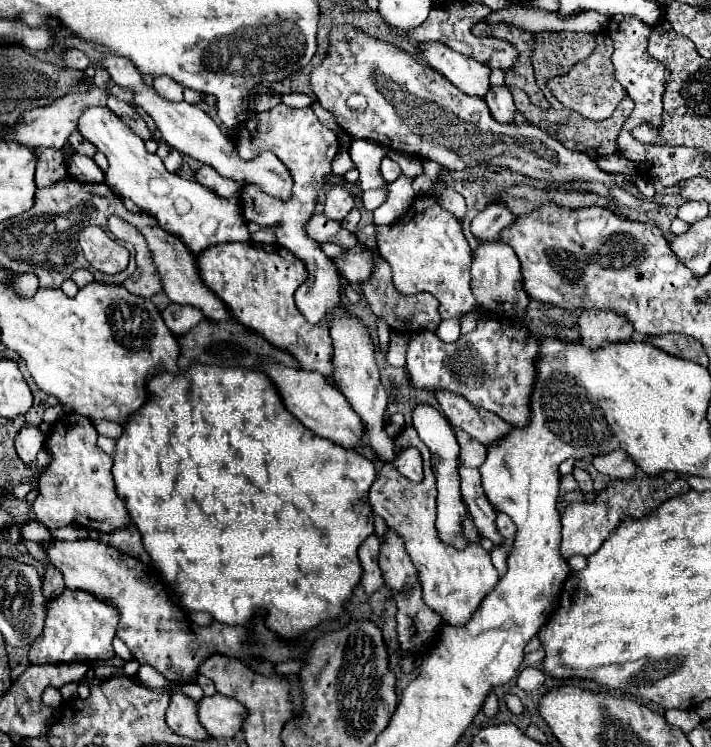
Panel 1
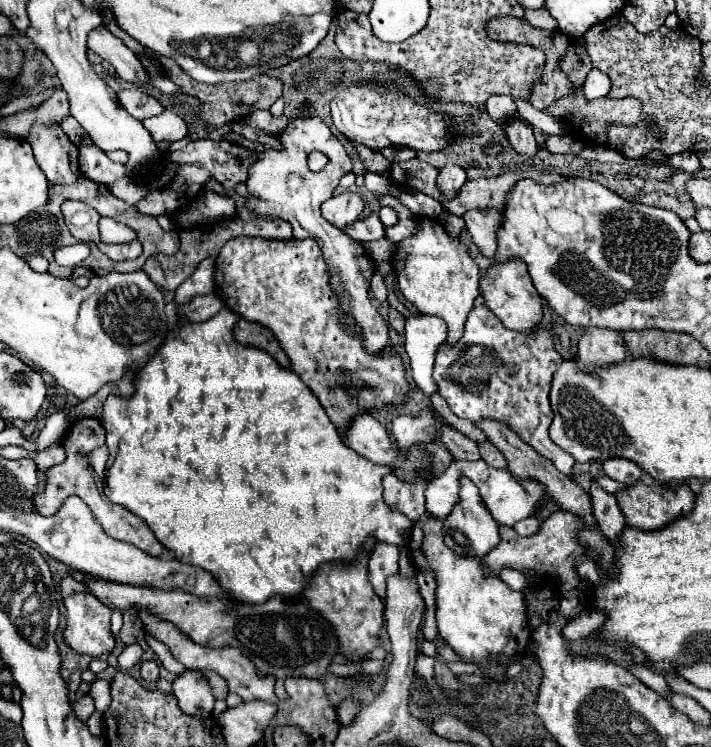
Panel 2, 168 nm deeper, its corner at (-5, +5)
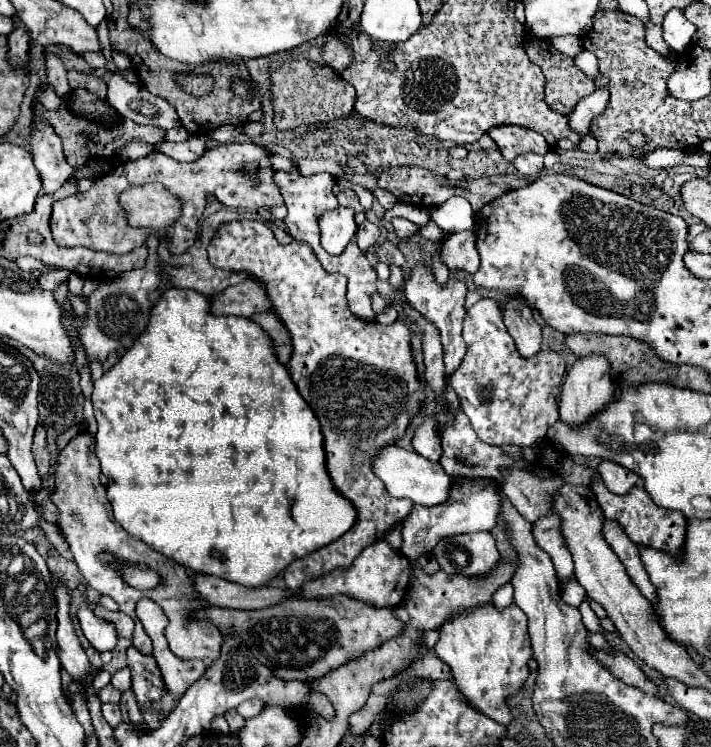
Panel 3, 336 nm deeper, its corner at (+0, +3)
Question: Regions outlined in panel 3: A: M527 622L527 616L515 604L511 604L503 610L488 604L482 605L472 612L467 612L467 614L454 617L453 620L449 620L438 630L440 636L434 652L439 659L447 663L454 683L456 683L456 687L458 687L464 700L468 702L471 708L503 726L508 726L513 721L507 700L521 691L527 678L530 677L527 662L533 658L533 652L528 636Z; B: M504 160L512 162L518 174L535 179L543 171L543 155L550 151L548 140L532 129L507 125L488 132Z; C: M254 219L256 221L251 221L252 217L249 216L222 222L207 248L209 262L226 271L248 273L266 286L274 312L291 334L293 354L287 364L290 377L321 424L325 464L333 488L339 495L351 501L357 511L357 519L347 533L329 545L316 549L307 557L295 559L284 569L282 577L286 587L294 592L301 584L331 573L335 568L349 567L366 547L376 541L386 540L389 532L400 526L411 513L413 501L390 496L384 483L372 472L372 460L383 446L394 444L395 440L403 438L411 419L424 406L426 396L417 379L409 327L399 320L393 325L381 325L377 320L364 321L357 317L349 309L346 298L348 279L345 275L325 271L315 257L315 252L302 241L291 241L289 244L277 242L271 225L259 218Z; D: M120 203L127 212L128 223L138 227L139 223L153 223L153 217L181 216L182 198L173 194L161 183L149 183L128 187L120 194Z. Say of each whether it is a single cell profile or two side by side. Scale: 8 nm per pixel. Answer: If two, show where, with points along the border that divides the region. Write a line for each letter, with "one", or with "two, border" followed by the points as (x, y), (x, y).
A: one
B: two, border (542, 156), (529, 151), (511, 161)
C: one
D: one

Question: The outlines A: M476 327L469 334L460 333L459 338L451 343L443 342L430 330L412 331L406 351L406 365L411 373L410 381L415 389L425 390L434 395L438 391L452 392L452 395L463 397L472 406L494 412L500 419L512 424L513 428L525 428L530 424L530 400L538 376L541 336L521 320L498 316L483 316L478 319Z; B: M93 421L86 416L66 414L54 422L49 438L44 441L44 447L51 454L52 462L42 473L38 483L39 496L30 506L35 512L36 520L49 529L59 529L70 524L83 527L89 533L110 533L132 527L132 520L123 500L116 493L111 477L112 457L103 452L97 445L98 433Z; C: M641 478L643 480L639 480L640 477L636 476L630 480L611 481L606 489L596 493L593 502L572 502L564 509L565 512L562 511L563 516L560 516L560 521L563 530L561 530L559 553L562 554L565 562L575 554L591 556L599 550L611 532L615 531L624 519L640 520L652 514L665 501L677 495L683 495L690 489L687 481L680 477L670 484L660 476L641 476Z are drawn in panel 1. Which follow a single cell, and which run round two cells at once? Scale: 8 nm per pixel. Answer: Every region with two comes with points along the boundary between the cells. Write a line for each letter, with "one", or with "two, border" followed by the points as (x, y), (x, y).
A: one
B: one
C: one

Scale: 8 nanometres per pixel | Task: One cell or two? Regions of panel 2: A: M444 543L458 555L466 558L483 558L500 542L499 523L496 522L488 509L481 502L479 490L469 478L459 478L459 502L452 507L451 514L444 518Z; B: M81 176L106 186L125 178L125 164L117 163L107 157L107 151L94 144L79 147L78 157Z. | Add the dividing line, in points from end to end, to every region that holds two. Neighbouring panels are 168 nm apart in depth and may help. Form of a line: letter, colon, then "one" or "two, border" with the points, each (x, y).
A: one
B: one

